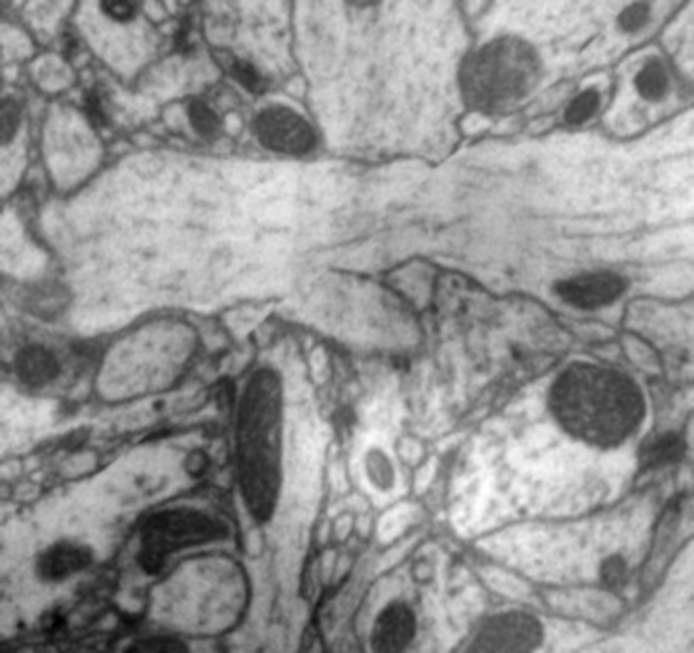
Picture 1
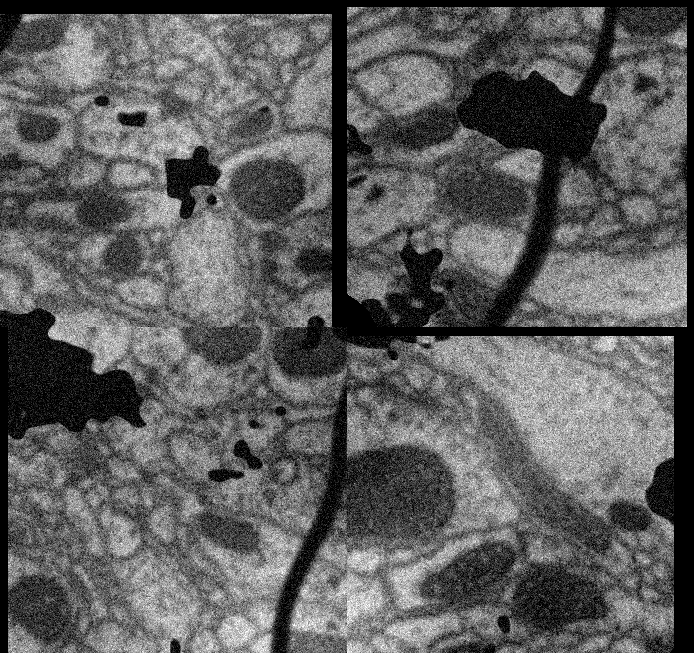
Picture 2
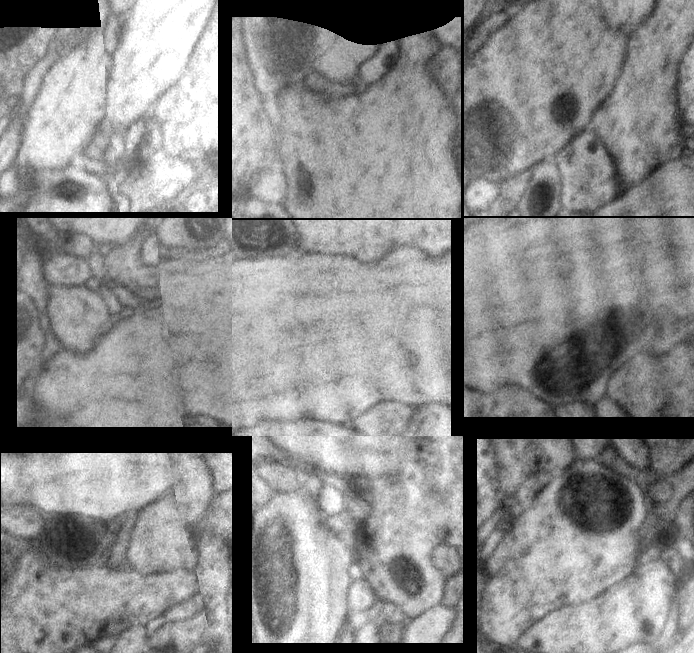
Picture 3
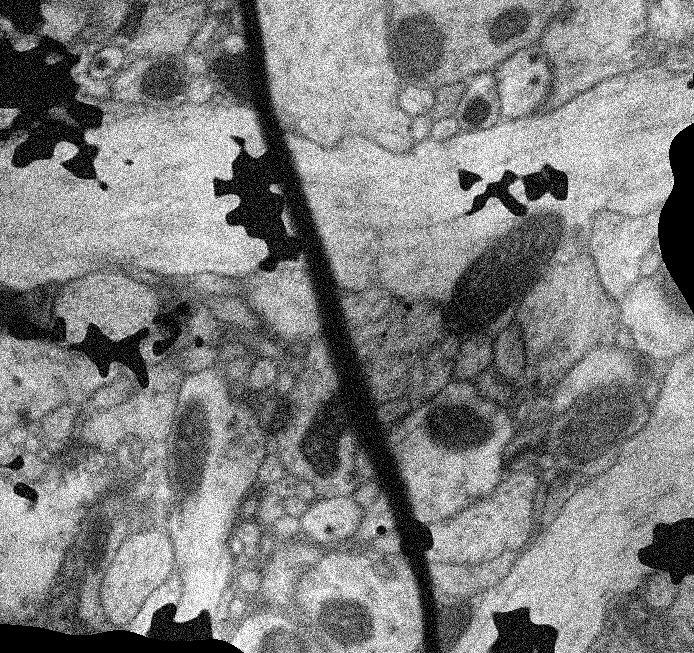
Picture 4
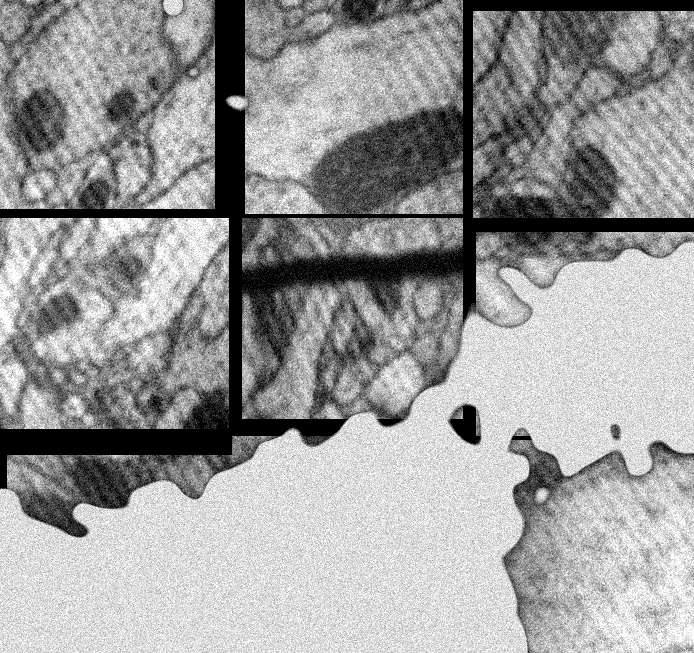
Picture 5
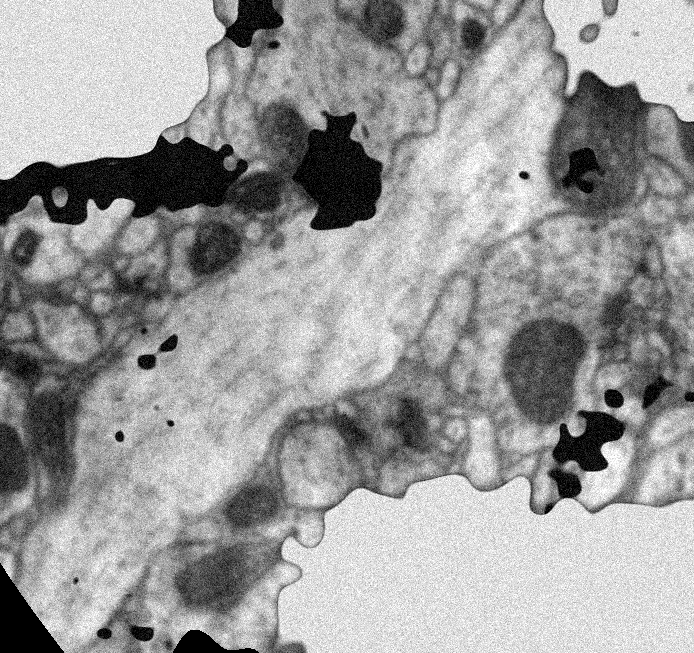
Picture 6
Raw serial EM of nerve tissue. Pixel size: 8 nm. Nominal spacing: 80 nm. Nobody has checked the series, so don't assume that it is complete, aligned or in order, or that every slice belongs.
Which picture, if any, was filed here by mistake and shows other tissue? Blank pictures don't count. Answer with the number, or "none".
2

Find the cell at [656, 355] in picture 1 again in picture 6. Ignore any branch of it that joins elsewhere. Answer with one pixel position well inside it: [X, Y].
[662, 178]

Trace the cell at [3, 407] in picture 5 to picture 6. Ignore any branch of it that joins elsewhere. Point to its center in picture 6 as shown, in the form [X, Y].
[17, 324]

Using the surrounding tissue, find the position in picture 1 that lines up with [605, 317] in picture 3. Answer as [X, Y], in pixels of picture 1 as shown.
[618, 254]

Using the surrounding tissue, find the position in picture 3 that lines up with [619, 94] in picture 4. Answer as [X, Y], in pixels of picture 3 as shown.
[667, 186]

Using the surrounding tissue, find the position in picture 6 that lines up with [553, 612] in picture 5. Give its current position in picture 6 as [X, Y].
[180, 462]

